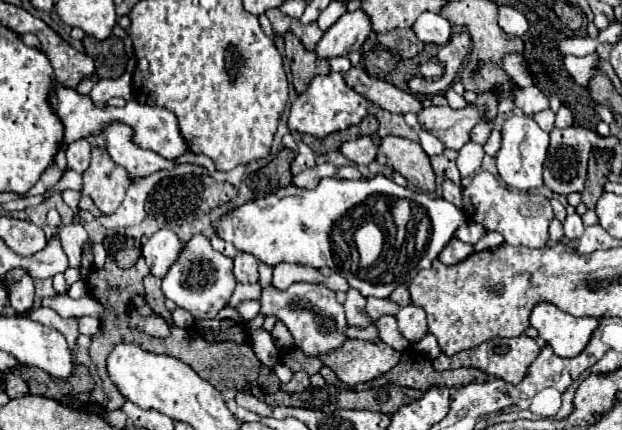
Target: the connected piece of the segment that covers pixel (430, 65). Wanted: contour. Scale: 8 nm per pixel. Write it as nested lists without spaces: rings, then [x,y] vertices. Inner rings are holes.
[[[430,60],[427,63],[420,64],[417,72],[425,78],[438,77],[438,68],[443,68],[444,73],[444,67],[438,61]]]

